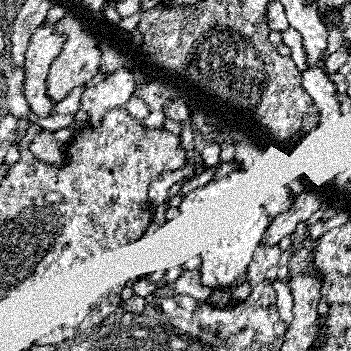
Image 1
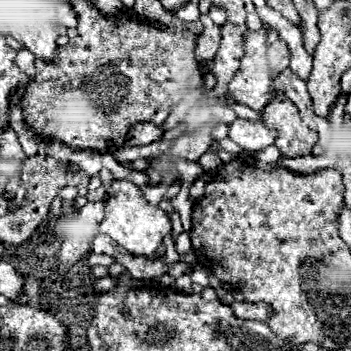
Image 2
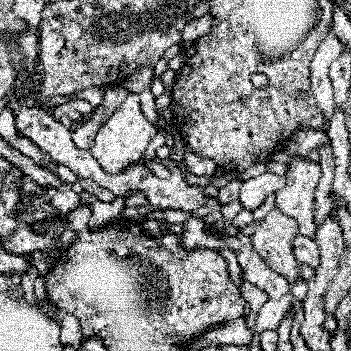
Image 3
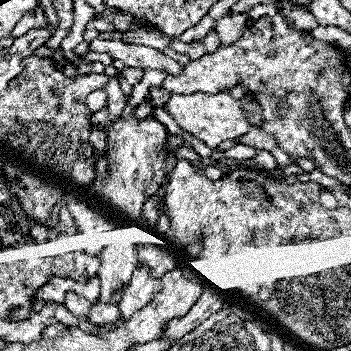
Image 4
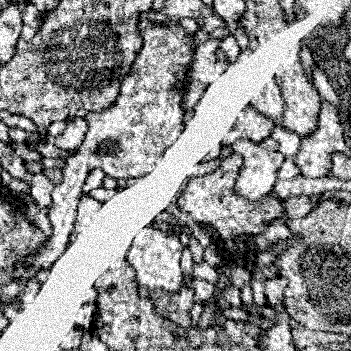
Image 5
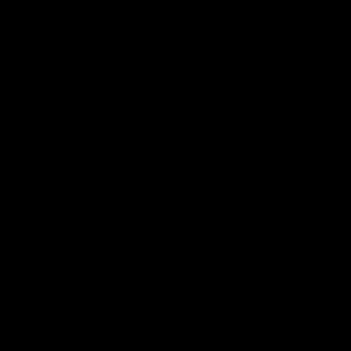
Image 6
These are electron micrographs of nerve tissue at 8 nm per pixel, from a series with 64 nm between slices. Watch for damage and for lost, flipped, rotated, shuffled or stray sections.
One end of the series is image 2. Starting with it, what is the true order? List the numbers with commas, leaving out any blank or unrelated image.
2, 3, 1, 4, 5

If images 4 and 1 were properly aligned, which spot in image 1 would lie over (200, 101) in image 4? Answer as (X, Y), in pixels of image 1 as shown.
(245, 248)

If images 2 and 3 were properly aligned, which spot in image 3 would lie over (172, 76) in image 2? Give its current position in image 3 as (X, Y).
(205, 271)

